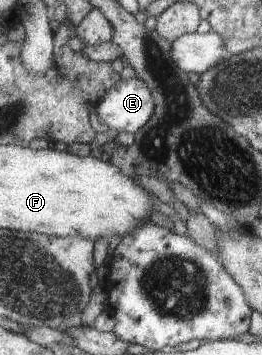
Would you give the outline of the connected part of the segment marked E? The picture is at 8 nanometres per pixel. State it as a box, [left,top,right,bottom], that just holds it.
[95,75,157,134]

